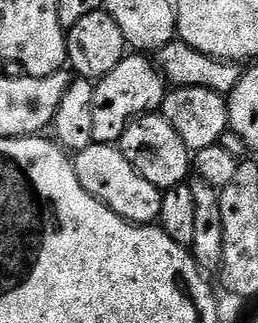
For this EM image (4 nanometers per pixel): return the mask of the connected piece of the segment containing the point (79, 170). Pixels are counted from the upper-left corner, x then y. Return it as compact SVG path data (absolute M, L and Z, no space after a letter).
M95 142L88 148L77 151L73 155L74 171L84 188L100 204L104 204L116 216L120 216L125 222L133 222L135 226L149 226L157 223L160 216L160 204L163 191L156 184L144 180L132 164L124 157L117 145L109 142Z

